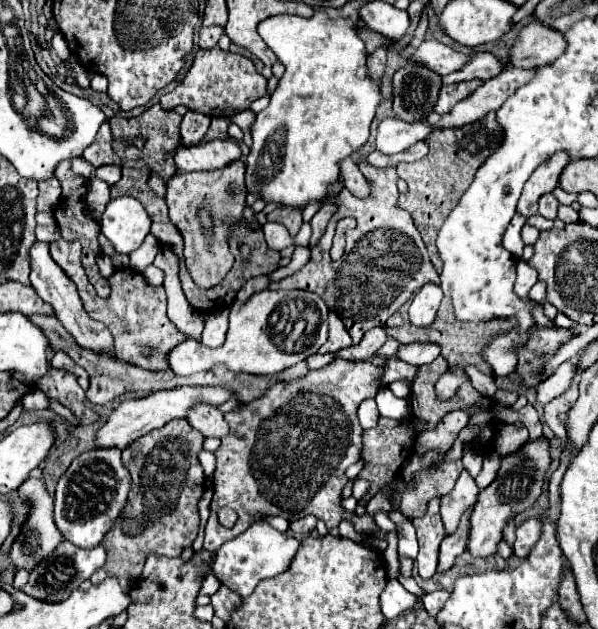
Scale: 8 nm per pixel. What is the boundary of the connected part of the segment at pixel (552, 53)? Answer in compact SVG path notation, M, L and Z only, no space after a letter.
M531 21L519 31L511 47L509 63L519 69L535 69L553 63L563 51L565 39L561 33L553 33L553 29L545 29L537 25L537 21Z

